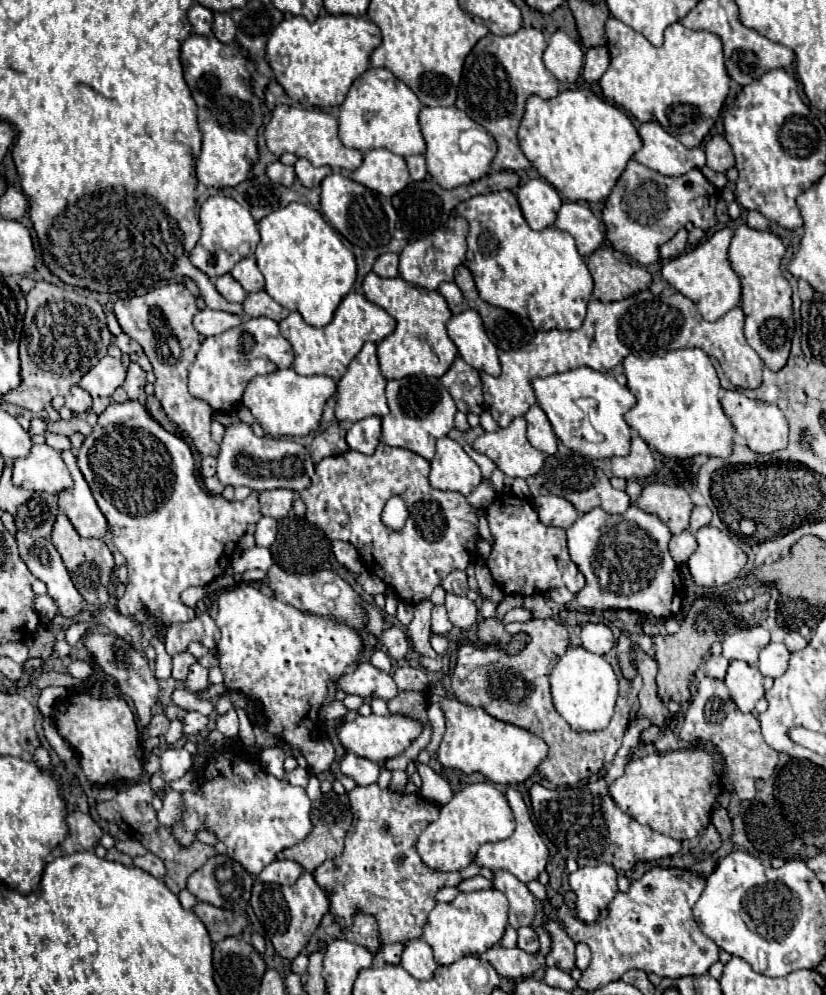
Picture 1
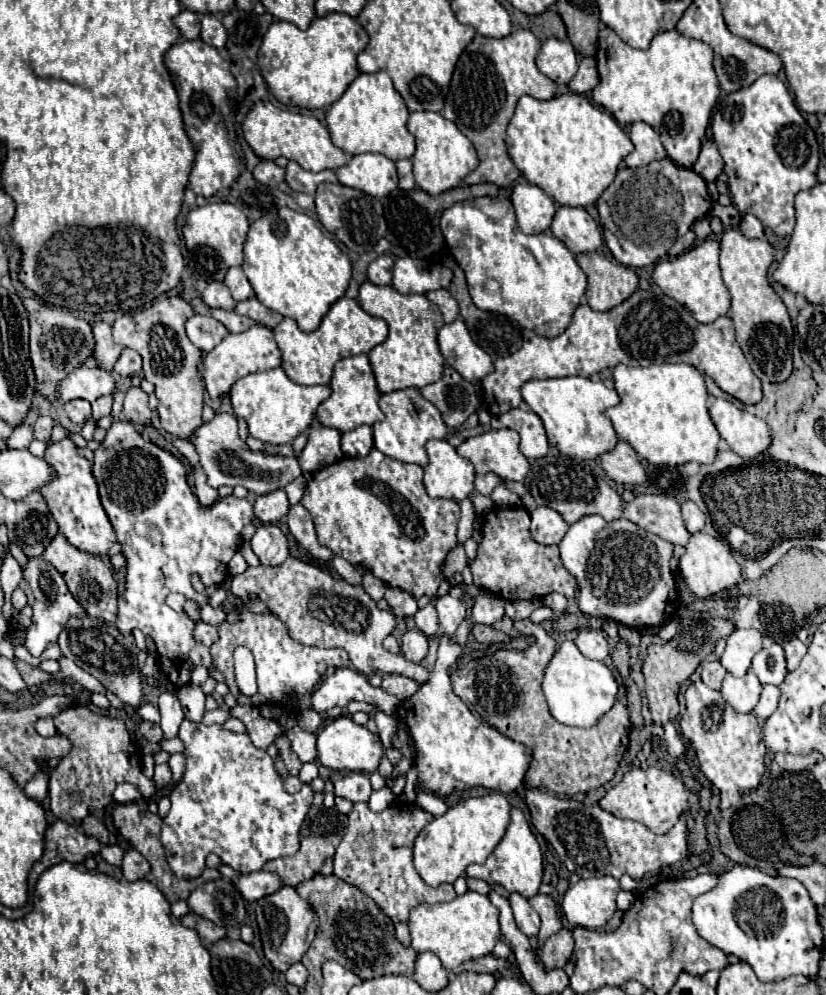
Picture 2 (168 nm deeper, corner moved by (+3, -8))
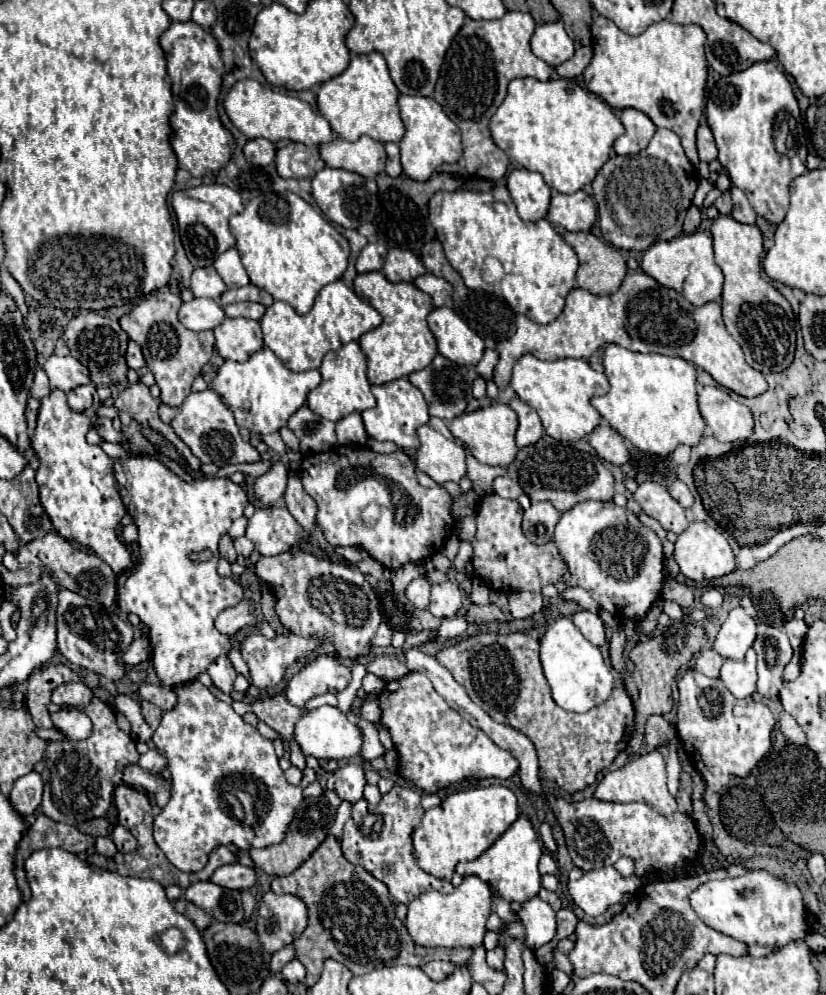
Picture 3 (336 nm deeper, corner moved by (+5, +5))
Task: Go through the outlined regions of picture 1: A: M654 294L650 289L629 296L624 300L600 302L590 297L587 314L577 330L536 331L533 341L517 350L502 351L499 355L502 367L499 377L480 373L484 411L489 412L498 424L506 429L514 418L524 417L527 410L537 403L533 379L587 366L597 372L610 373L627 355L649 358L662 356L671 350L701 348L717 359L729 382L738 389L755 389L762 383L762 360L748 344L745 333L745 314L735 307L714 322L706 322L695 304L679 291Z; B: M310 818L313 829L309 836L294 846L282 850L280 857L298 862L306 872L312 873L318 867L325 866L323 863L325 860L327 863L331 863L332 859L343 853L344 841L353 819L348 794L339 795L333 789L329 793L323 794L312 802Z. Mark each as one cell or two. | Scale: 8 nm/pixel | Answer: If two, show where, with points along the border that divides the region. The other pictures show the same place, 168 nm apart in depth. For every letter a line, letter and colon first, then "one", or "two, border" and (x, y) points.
A: one
B: one

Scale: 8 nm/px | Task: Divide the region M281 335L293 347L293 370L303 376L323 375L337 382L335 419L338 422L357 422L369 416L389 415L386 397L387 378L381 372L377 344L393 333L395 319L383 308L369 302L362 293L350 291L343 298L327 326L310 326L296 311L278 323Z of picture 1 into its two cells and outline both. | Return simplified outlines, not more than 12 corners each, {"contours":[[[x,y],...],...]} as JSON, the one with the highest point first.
{"contours":[[[354,290],[333,321],[310,326],[296,311],[278,324],[293,370],[336,382],[364,344],[395,319]],[[367,342],[337,381],[335,419],[389,415],[387,378]]]}

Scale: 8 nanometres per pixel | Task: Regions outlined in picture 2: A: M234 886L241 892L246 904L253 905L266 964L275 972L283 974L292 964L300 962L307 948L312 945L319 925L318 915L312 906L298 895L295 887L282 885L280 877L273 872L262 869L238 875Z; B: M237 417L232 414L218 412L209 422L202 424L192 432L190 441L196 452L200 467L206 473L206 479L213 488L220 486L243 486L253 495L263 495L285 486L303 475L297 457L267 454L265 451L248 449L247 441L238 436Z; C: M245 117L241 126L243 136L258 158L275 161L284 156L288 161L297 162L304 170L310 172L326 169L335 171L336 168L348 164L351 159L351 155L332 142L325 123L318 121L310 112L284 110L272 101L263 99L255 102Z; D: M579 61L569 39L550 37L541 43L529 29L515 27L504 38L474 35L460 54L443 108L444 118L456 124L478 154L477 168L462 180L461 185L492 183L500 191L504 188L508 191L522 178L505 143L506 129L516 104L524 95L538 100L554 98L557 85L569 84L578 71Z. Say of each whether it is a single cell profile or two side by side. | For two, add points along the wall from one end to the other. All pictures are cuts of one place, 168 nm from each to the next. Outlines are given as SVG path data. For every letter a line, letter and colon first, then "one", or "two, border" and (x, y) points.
A: two, border (282, 886), (276, 891), (257, 899), (252, 904)
B: one
C: one
D: two, border (541, 43), (539, 51), (535, 56), (535, 65), (556, 85)

